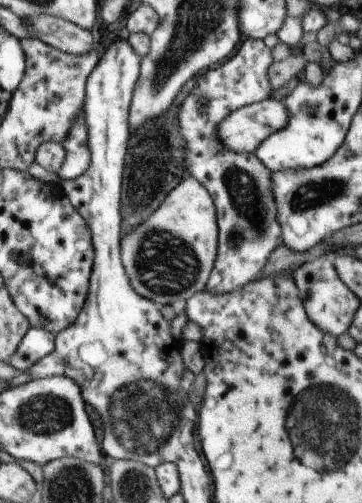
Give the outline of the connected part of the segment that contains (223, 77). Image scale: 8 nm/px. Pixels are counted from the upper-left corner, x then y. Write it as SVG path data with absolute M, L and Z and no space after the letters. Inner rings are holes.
M248 38L240 49L222 65L216 69L208 69L205 74L200 74L191 84L191 88L184 95L184 102L179 111L180 133L186 139L188 147L188 173L195 177L196 181L206 188L214 201L218 223L218 249L214 262L214 269L207 281L204 291L210 291L212 295L224 295L232 293L244 287L247 283L257 280L262 276L264 265L270 259L271 253L278 245L278 239L282 235L282 226L276 217L275 194L272 193L272 180L274 173L260 161L255 153L234 153L224 147L224 143L218 137L220 123L234 111L246 107L248 103L258 103L270 98L273 92L268 81L268 70L272 65L272 51L262 39Z

